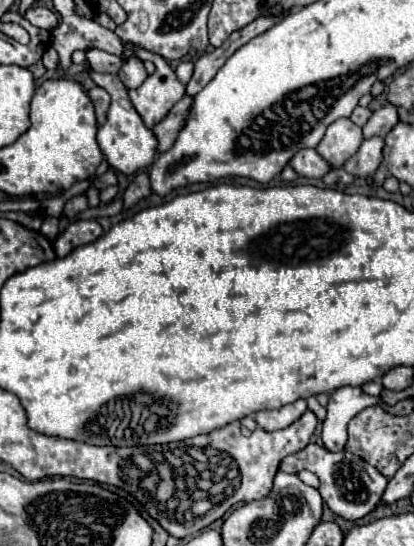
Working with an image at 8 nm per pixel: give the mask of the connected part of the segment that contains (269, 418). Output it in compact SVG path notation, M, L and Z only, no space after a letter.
M297 399L295 403L283 405L273 411L257 411L255 421L265 431L279 431L279 429L285 429L291 423L295 423L305 411L307 411L305 399Z

